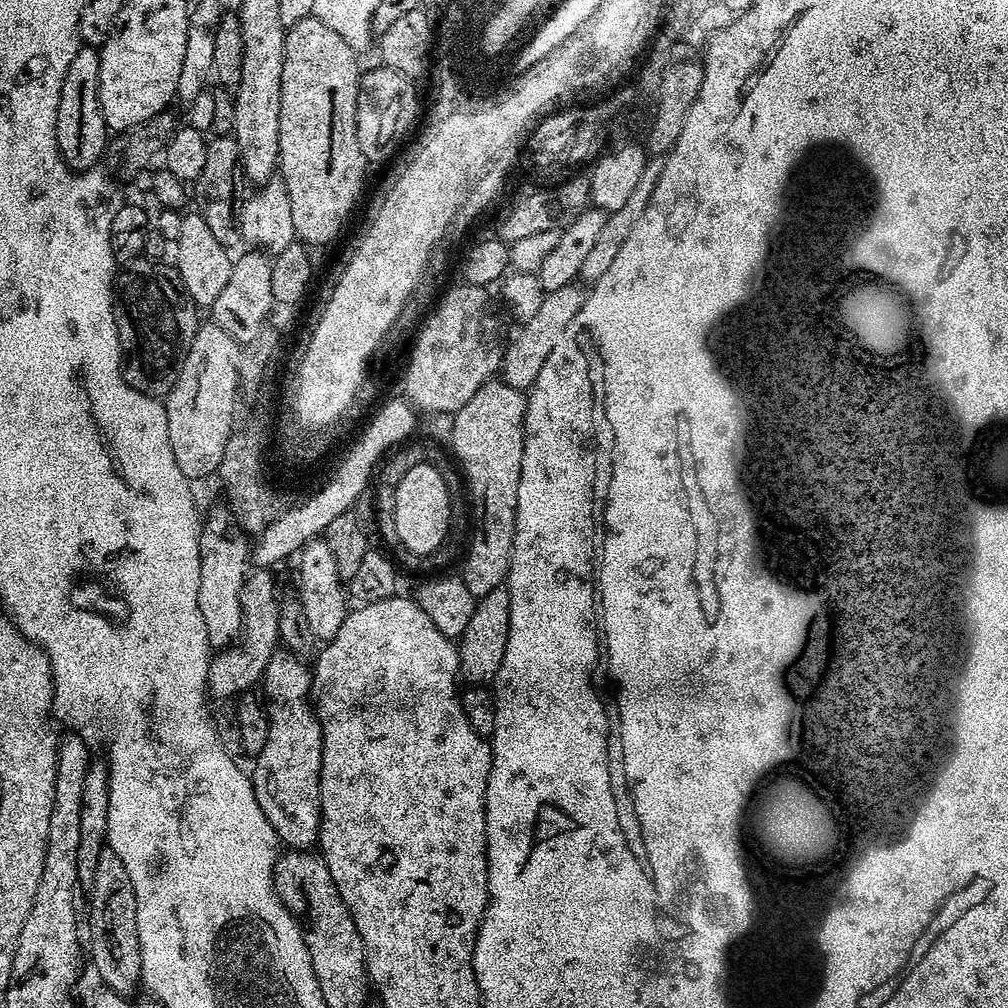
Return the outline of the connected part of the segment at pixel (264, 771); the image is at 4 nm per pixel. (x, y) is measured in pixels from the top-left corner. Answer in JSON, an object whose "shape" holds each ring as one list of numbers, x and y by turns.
{"shape":[[278,650,270,658,270,662,263,665,264,672,264,692,262,691,262,699,268,710,268,721,270,722,270,738,266,738,266,746,262,746,262,750,254,757,253,768,250,768,250,779,252,781,252,789,258,798,258,806,262,806,262,814,266,814,266,822,270,822,270,826,274,826,276,831,276,839,281,845,287,846,292,850,308,850,317,843,318,833,320,831,320,775,322,774,322,730,320,729,320,717,316,714,313,701,310,699,310,689,312,687,312,672,310,671,301,657,295,656,293,652,287,650]]}

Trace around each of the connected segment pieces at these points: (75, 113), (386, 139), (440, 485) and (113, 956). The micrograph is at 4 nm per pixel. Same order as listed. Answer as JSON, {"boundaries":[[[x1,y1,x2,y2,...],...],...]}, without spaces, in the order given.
{"boundaries":[[[81,46,62,82,62,94,56,115,56,141,62,158,73,170,92,170,105,155,110,129,100,105,100,54,95,48]],[[377,66,360,77,358,94,358,146,362,146,364,159,374,157,383,162,400,144,400,139,412,128,416,120,416,87,413,81,394,70]],[[430,463,415,464,402,474,394,498,394,526,398,530,400,548,416,556,428,556,444,544,448,527,452,524,452,496,448,493,449,481,439,468]],[[104,847,102,854,98,854,98,870,94,870,94,882,90,886,92,897,88,900,88,936,86,932,86,940,92,943,92,964,96,967,96,972,100,975,100,980,105,989,110,992,117,992,120,996,131,997,132,991,137,987,138,989,142,984,142,977,140,971,142,970,142,950,138,942,138,902,134,898,134,886,130,882,130,874,126,874,126,866,122,866,122,858,118,858,118,854,114,854,114,850,110,847]]]}

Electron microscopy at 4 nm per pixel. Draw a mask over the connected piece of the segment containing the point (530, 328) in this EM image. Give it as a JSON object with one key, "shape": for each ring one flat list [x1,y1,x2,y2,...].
{"shape":[[571,283,547,293,542,306,538,306,536,313,523,321,524,329,513,340,511,337,504,350,502,365,502,379,507,384,521,390,531,389,533,382,538,378,538,370,542,370,542,362,550,358,554,346,558,344,558,338,562,338,566,326,570,326,574,314,582,310,586,292,583,287,580,287,581,289,576,287,575,283]]}

